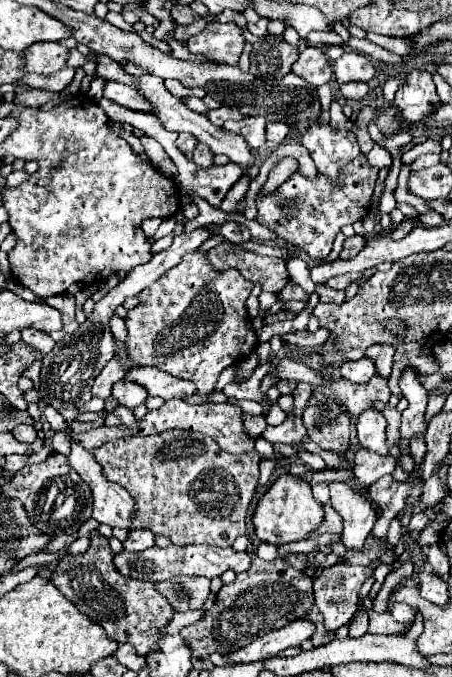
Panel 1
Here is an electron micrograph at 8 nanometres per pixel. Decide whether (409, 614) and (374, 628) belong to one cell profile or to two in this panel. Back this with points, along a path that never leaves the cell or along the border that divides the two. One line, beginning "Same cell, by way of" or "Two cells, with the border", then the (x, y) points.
Two cells, with the border (391, 612), (391, 615), (393, 615), (393, 617), (398, 622), (401, 622), (402, 624), (406, 625)

